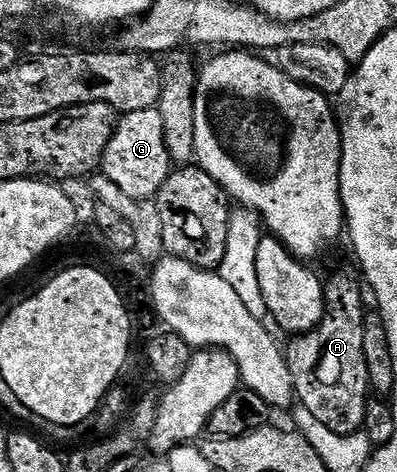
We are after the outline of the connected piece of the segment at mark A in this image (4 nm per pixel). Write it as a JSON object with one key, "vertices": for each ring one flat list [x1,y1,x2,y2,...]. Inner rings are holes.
{"vertices":[[335,273,325,285,327,309,321,323,313,331,300,333,290,338,291,346,286,346,285,356,295,387,295,397,300,406,307,408,313,418,333,433,346,436,362,430,367,402,370,396,368,368,365,362,365,327,367,311,363,309,363,293,359,285,347,273]]}

